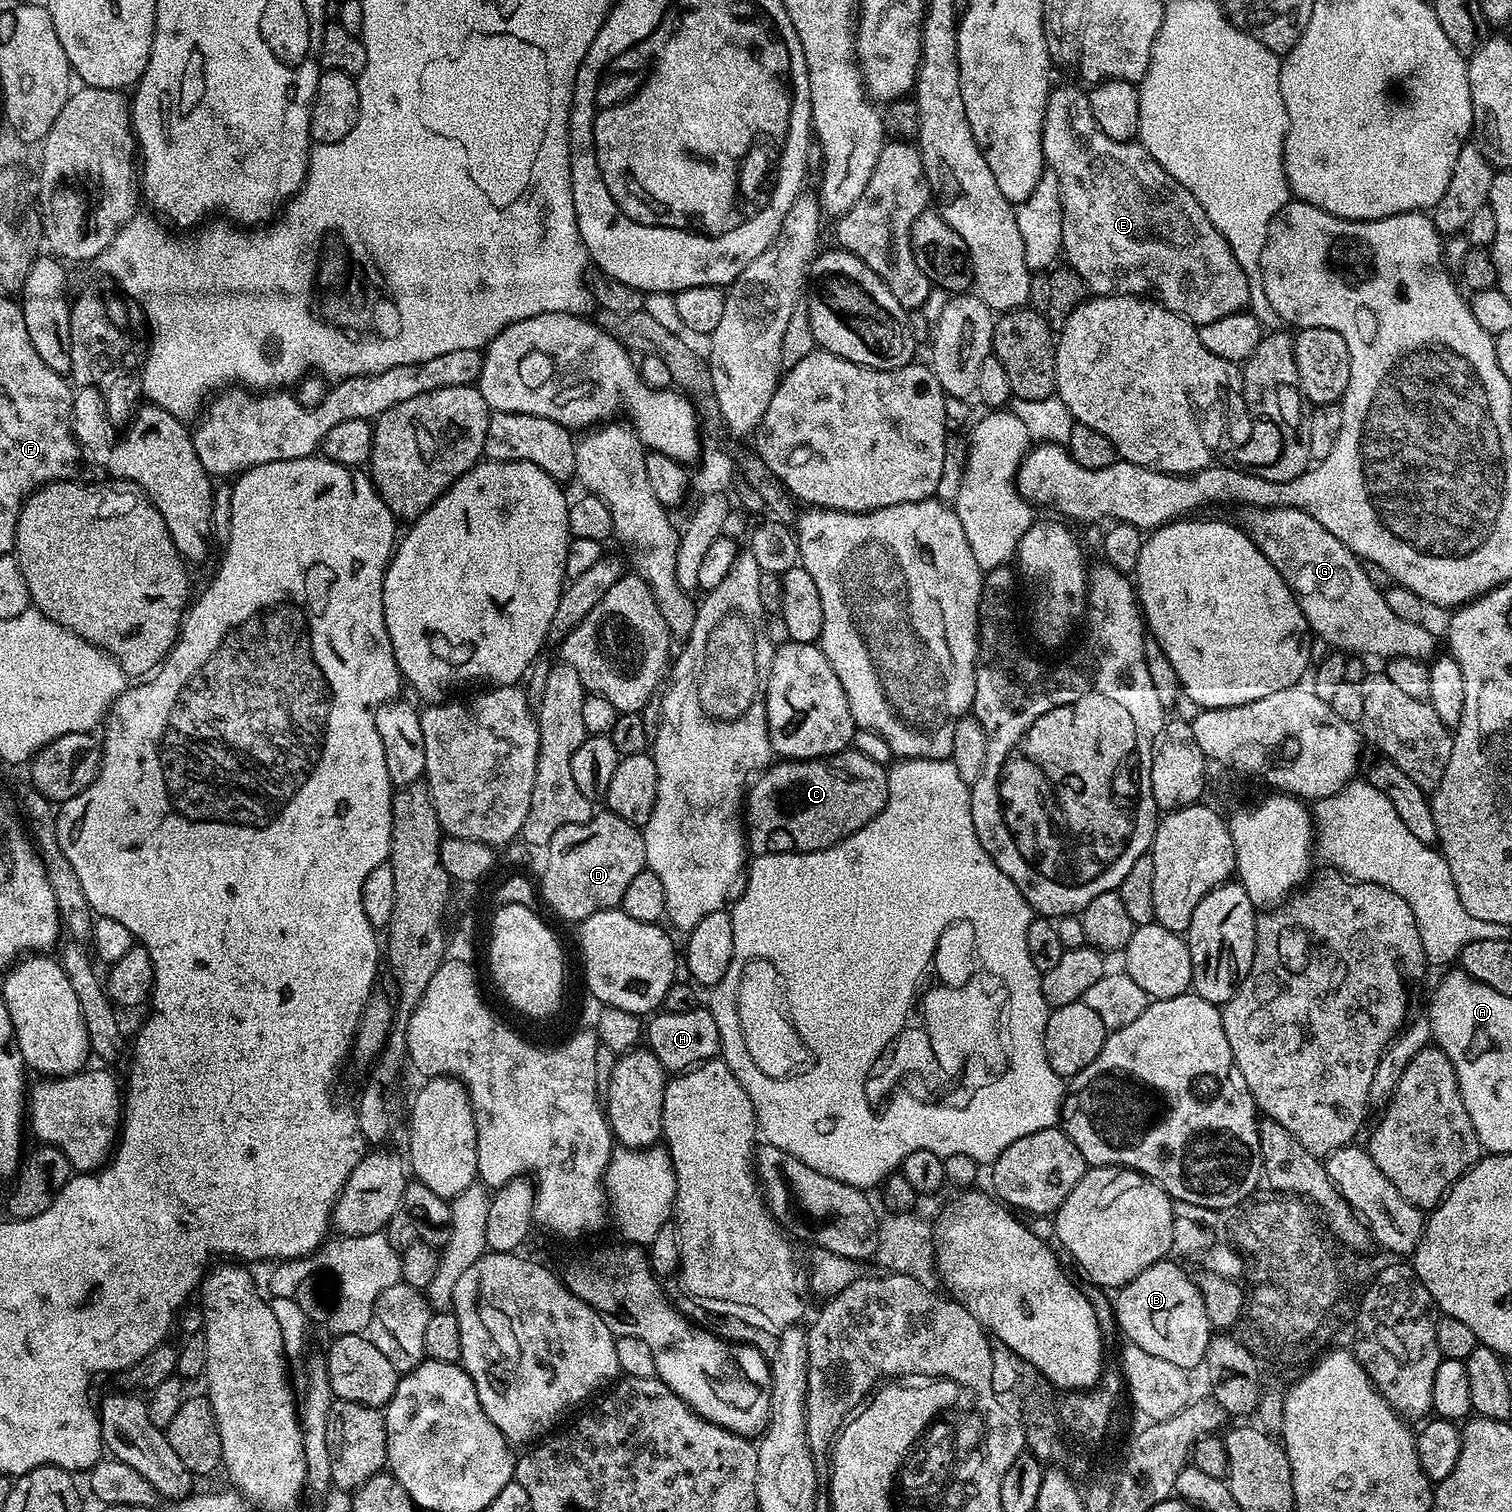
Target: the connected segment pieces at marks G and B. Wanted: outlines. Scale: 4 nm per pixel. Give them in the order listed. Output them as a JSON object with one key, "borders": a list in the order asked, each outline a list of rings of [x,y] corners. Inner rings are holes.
{"borders":[[[[1287,506],[1253,508],[1245,507],[1240,516],[1239,523],[1243,531],[1254,542],[1254,546],[1274,566],[1274,570],[1286,582],[1286,586],[1294,594],[1302,614],[1308,620],[1308,627],[1313,633],[1316,632],[1332,644],[1333,649],[1345,650],[1352,654],[1363,654],[1365,657],[1384,656],[1405,656],[1415,660],[1427,661],[1437,651],[1436,640],[1428,628],[1423,628],[1423,623],[1406,622],[1398,618],[1386,604],[1383,591],[1370,582],[1364,573],[1364,565],[1358,559],[1355,552],[1352,552],[1322,522],[1318,522],[1309,512],[1303,508],[1289,508]]],[[[1165,1258],[1159,1264],[1142,1270],[1138,1278],[1115,1293],[1116,1320],[1131,1343],[1155,1358],[1165,1359],[1185,1370],[1199,1369],[1204,1363],[1210,1339],[1206,1306],[1195,1279],[1170,1261]]]]}

